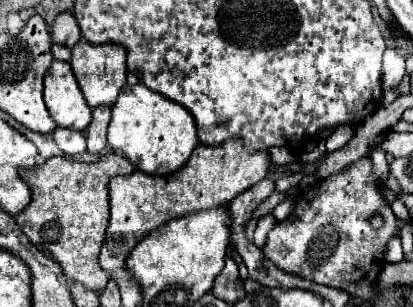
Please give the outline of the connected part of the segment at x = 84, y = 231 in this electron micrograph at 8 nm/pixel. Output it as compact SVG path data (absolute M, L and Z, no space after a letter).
M106 153L100 157L98 163L80 163L66 157L52 157L46 163L20 171L20 177L32 191L30 205L16 215L16 223L20 225L22 233L26 233L36 249L52 257L64 271L66 279L82 283L86 289L100 291L108 283L108 273L104 273L98 265L98 253L100 245L104 241L104 233L108 227L108 181L116 175L120 175L122 159L116 153Z

